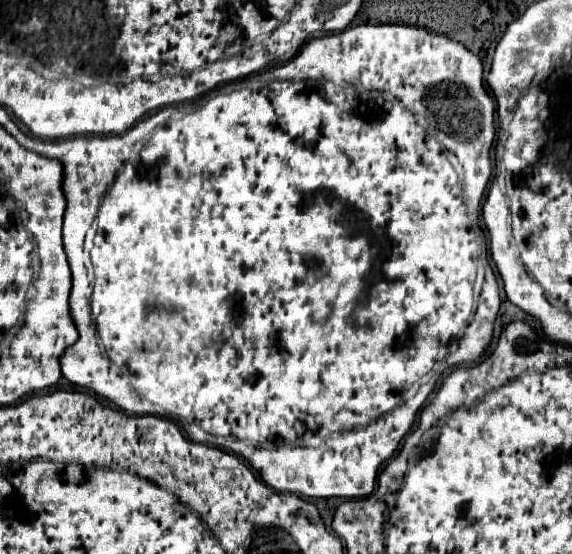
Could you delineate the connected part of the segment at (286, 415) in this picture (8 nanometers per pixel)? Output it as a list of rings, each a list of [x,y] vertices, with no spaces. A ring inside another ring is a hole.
[[[362,24],[362,25],[359,25],[359,26],[356,26],[356,28],[346,28],[346,30],[344,30],[344,32],[338,32],[338,34],[326,34],[326,36],[322,36],[322,38],[314,38],[314,40],[312,40],[312,42],[308,42],[308,44],[306,44],[306,46],[304,46],[304,50],[302,50],[302,52],[300,52],[300,54],[298,54],[298,56],[296,56],[296,58],[292,58],[292,60],[290,60],[290,62],[286,62],[286,64],[282,64],[282,66],[276,66],[276,68],[270,68],[270,70],[266,70],[266,72],[260,72],[260,74],[254,74],[254,76],[250,76],[250,78],[246,78],[246,86],[242,86],[242,84],[228,84],[228,86],[220,86],[220,88],[218,88],[218,90],[214,90],[214,92],[210,92],[210,94],[206,94],[206,96],[202,96],[202,98],[200,98],[200,100],[196,100],[196,102],[188,102],[188,104],[180,104],[180,106],[170,106],[170,108],[164,108],[164,110],[160,110],[160,112],[156,112],[156,114],[154,114],[154,116],[148,116],[148,118],[146,118],[146,120],[142,120],[142,122],[138,122],[138,124],[136,124],[136,126],[134,126],[134,128],[130,128],[130,130],[128,130],[128,132],[124,132],[124,134],[120,134],[120,136],[72,136],[72,138],[60,138],[60,140],[50,140],[50,142],[46,142],[46,140],[40,140],[40,138],[32,138],[32,136],[28,136],[28,134],[24,134],[24,132],[22,132],[22,130],[20,130],[20,128],[18,128],[18,126],[16,126],[16,140],[18,140],[18,142],[20,142],[20,144],[22,144],[22,146],[24,146],[24,148],[28,148],[28,150],[32,150],[32,152],[38,152],[38,154],[42,154],[42,156],[48,156],[48,158],[56,158],[56,160],[60,160],[60,162],[62,162],[62,164],[64,164],[64,194],[66,194],[66,200],[68,200],[68,208],[66,208],[66,214],[64,214],[64,232],[62,232],[62,236],[64,236],[64,250],[66,250],[66,254],[68,254],[68,262],[70,262],[70,270],[72,270],[72,292],[70,292],[70,314],[72,314],[72,320],[74,320],[74,324],[76,324],[76,328],[78,328],[78,334],[80,334],[80,338],[78,338],[78,342],[76,342],[76,344],[74,344],[74,346],[70,346],[70,348],[68,348],[68,350],[66,350],[66,352],[64,352],[64,354],[62,354],[62,358],[60,358],[60,364],[62,364],[62,374],[64,374],[64,376],[66,376],[66,378],[68,378],[68,380],[70,380],[70,382],[72,382],[72,384],[76,384],[76,386],[80,386],[80,388],[84,388],[84,390],[88,390],[88,392],[92,392],[92,394],[96,394],[96,396],[98,396],[98,398],[102,398],[102,400],[106,400],[106,402],[110,402],[110,404],[112,404],[112,406],[114,406],[114,408],[118,408],[118,410],[122,410],[122,412],[126,412],[126,414],[136,414],[136,416],[140,416],[140,414],[154,414],[154,415],[158,415],[158,416],[160,416],[160,417],[165,417],[165,418],[167,418],[167,419],[170,419],[170,420],[173,420],[173,421],[176,421],[176,422],[180,422],[180,426],[184,426],[184,432],[186,432],[186,434],[188,434],[188,438],[190,438],[190,440],[194,440],[194,442],[206,442],[206,444],[212,444],[212,446],[220,446],[220,448],[222,448],[222,450],[228,450],[228,452],[234,452],[234,454],[238,454],[238,456],[242,456],[242,458],[244,458],[244,460],[246,460],[246,462],[250,462],[250,466],[252,466],[252,468],[256,468],[256,470],[258,470],[258,474],[260,474],[260,476],[262,476],[262,480],[264,480],[264,482],[266,482],[266,484],[268,484],[268,486],[270,486],[270,488],[274,488],[274,490],[276,490],[276,492],[292,492],[292,494],[300,494],[300,496],[306,496],[306,498],[332,498],[332,496],[340,496],[340,498],[364,498],[364,496],[370,496],[370,494],[372,494],[372,490],[374,490],[374,484],[376,484],[376,474],[378,474],[378,468],[380,468],[380,464],[382,464],[382,462],[386,462],[386,460],[388,460],[388,458],[392,458],[392,456],[394,456],[394,452],[396,452],[396,450],[398,450],[398,446],[400,446],[400,440],[402,440],[402,438],[404,438],[404,436],[406,436],[406,432],[408,432],[408,430],[410,430],[410,426],[412,426],[412,422],[414,422],[414,418],[416,418],[416,414],[418,414],[418,411],[419,411],[419,410],[420,410],[420,408],[422,408],[422,406],[424,406],[424,402],[426,402],[426,398],[428,398],[428,394],[430,394],[430,392],[432,392],[432,388],[434,388],[434,382],[436,382],[436,383],[435,383],[435,388],[434,388],[434,390],[435,390],[435,389],[436,389],[436,386],[437,386],[437,384],[438,384],[438,383],[437,383],[437,382],[439,382],[439,381],[440,381],[440,380],[441,380],[441,379],[442,379],[442,377],[443,377],[443,375],[442,375],[442,374],[443,374],[443,373],[445,373],[445,372],[446,372],[446,369],[442,369],[442,368],[443,368],[443,366],[444,366],[444,361],[443,361],[443,360],[444,360],[444,358],[446,358],[446,366],[452,366],[452,364],[454,364],[454,366],[456,366],[456,364],[461,364],[461,365],[459,365],[459,366],[467,366],[467,365],[473,365],[473,364],[477,364],[477,363],[472,363],[472,364],[462,364],[462,362],[478,362],[478,360],[480,360],[480,356],[482,356],[482,354],[484,354],[484,350],[486,350],[486,346],[488,346],[488,344],[490,344],[490,338],[492,338],[492,330],[494,330],[494,322],[495,322],[495,320],[496,320],[496,318],[497,318],[497,315],[498,315],[498,312],[499,312],[499,309],[500,309],[500,305],[501,305],[501,299],[500,299],[500,294],[499,294],[499,287],[498,287],[498,283],[497,283],[497,280],[496,280],[496,277],[495,277],[495,275],[494,275],[494,272],[492,272],[492,268],[491,268],[491,266],[490,266],[490,264],[489,264],[489,259],[488,259],[488,256],[487,256],[487,254],[488,254],[488,246],[487,246],[487,242],[486,242],[486,239],[485,239],[485,236],[484,236],[484,232],[482,232],[482,230],[480,230],[480,228],[478,228],[478,220],[479,220],[479,210],[480,210],[480,208],[481,208],[481,202],[482,202],[482,200],[483,200],[483,196],[484,196],[484,192],[485,192],[485,189],[486,189],[486,186],[487,186],[487,185],[488,185],[488,183],[489,183],[489,180],[490,180],[490,176],[492,176],[492,162],[490,162],[490,148],[492,148],[492,146],[493,146],[493,143],[494,143],[494,134],[496,134],[496,128],[495,128],[495,126],[494,126],[494,117],[495,117],[495,111],[496,111],[496,105],[495,105],[495,101],[494,101],[494,99],[493,99],[493,98],[492,98],[492,97],[491,97],[491,96],[488,96],[488,92],[486,92],[486,88],[484,88],[484,82],[482,82],[482,62],[480,62],[480,60],[478,60],[478,56],[474,56],[474,54],[472,54],[472,52],[470,52],[470,50],[466,50],[466,48],[464,48],[464,46],[462,46],[462,44],[460,44],[460,42],[454,42],[454,40],[450,40],[450,38],[446,38],[446,36],[442,36],[442,34],[432,34],[432,32],[426,32],[426,30],[424,30],[424,28],[414,28],[414,26],[404,26],[404,25],[398,25],[398,24],[382,24],[382,25],[377,25],[377,26],[376,26],[376,25],[371,25],[371,24]],[[444,86],[446,86],[446,92],[448,92],[448,94],[450,94],[450,96],[442,96],[442,94],[434,94],[434,92],[440,92],[440,88],[444,88]],[[426,102],[446,102],[446,106],[426,106]],[[194,380],[200,380],[200,398],[198,398],[198,388],[194,388]]]

